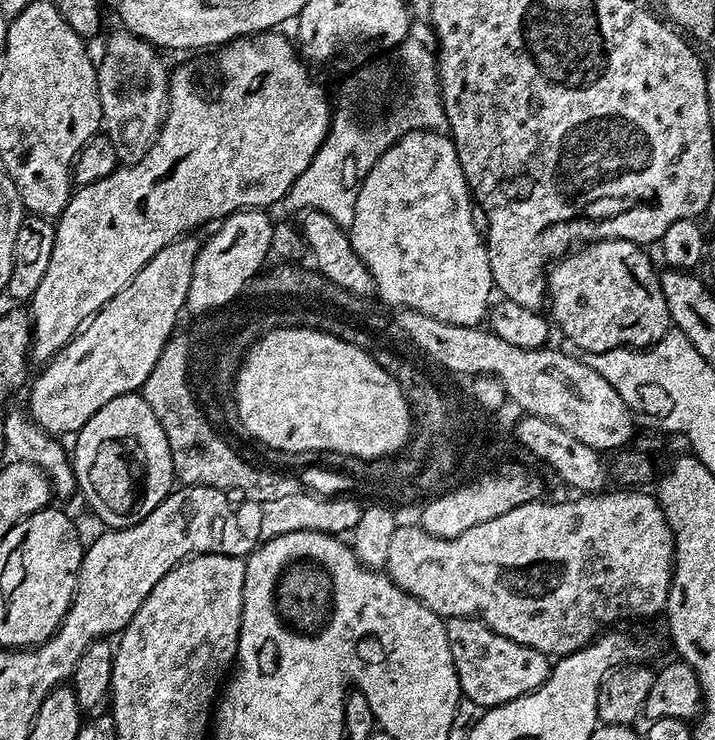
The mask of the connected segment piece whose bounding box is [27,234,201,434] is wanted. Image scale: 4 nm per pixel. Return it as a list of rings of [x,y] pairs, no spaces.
[[[195,235],[167,244],[117,296],[110,298],[57,356],[43,365],[32,384],[27,407],[49,434],[75,434],[106,402],[143,389],[150,370],[177,331],[176,319],[185,311],[190,280],[201,241]]]

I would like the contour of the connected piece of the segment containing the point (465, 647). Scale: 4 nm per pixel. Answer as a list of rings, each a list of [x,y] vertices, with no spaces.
[[[449,616],[444,629],[462,696],[474,702],[477,709],[514,702],[514,698],[522,698],[547,682],[550,658],[546,653],[498,634],[483,620],[474,616]]]

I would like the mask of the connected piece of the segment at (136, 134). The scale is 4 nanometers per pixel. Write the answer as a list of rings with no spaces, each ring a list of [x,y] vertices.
[[[119,31],[109,38],[104,61],[96,64],[100,118],[103,131],[114,142],[117,157],[135,162],[148,153],[160,133],[168,106],[170,72],[164,69],[161,53],[151,44],[132,32]]]

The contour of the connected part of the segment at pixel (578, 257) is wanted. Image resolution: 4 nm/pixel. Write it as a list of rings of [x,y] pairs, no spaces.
[[[596,240],[583,245],[567,256],[557,259],[548,273],[547,299],[552,304],[551,319],[560,327],[560,332],[585,352],[609,352],[615,348],[643,350],[658,343],[670,330],[672,319],[668,313],[666,294],[660,285],[660,272],[652,265],[641,245],[629,240]]]

